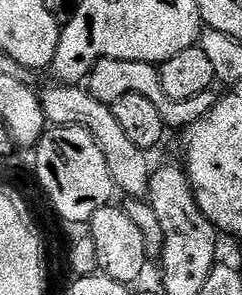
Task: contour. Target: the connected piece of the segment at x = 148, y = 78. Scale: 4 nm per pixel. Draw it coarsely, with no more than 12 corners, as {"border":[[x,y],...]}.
{"border":[[102,59],[88,90],[113,105],[140,93],[170,129],[190,127],[219,100],[213,90],[172,101],[153,63]]}

